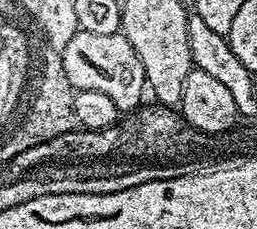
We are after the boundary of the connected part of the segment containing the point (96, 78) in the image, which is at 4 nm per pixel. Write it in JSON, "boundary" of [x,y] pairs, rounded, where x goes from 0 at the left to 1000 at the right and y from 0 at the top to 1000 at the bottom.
{"boundary":[[[304,131],[233,227],[245,301],[261,301],[261,354],[276,354],[296,393],[370,389],[432,424],[471,493],[525,485],[553,463],[549,410],[572,397],[556,284],[541,266],[541,231],[525,231],[486,153],[412,144],[401,162],[385,144]]]}

